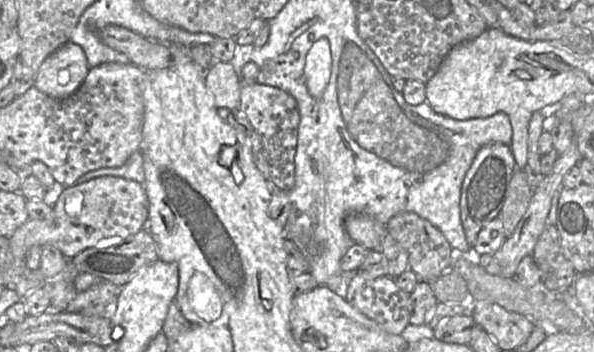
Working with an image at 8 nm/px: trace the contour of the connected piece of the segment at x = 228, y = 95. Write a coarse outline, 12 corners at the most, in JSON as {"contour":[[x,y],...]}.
{"contour":[[214,62],[205,84],[216,108],[240,110],[240,75]]}

